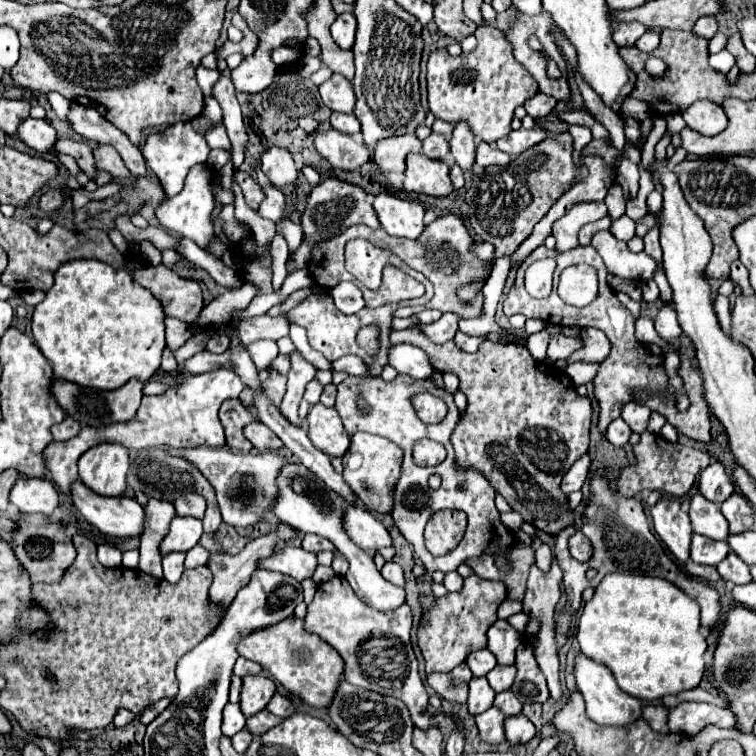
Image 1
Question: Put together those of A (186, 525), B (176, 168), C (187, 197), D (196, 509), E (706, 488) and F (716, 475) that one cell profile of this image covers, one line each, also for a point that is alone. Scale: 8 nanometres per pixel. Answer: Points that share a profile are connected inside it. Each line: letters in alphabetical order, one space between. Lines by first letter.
A
B
C
D
E F

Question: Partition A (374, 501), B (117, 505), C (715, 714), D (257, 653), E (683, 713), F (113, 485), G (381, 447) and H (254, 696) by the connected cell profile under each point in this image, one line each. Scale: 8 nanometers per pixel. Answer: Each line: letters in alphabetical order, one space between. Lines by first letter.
A G
B
C E
D
F
H

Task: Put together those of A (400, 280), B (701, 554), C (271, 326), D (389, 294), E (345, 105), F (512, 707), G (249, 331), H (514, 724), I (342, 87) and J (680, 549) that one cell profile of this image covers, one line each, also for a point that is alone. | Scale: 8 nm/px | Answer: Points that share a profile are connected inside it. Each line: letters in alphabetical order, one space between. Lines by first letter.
A D
B
C G
E I
F
H
J

